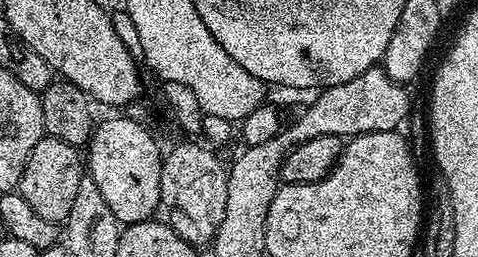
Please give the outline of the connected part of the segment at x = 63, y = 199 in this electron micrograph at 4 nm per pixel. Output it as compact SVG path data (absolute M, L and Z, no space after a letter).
M44 134L37 145L33 145L33 153L29 153L29 161L25 165L25 173L21 177L17 191L29 201L33 213L45 217L45 221L53 221L63 225L69 217L76 192L85 174L85 163L79 160L80 148L69 145L57 137Z

